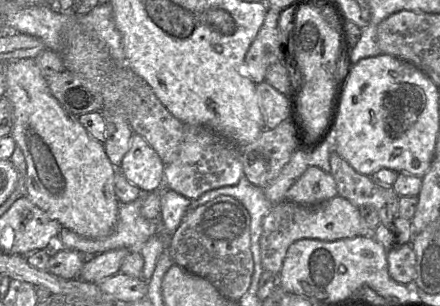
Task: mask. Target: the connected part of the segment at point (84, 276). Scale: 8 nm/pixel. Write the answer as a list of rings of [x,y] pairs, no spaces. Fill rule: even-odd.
[[[120,248],[94,256],[85,263],[78,278],[90,283],[99,283],[119,273],[124,259],[130,252],[126,248]]]

